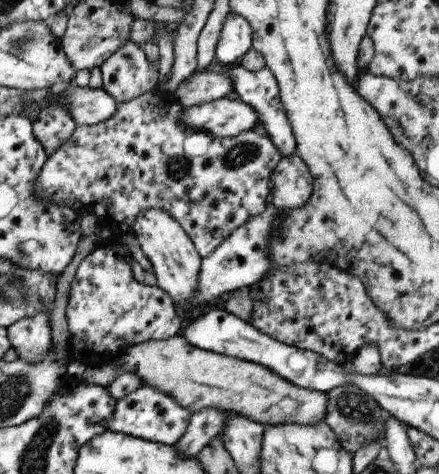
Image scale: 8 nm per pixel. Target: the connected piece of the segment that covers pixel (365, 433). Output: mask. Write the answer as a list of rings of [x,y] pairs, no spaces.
[[[342,384],[338,387],[330,388],[326,395],[326,413],[323,420],[334,432],[338,441],[342,433],[348,435],[346,441],[340,441],[342,449],[345,449],[352,455],[357,448],[364,446],[366,443],[370,443],[370,441],[378,441],[382,447],[385,447],[383,433],[385,418],[388,413],[372,399],[371,395],[364,393],[355,385],[350,384]]]

